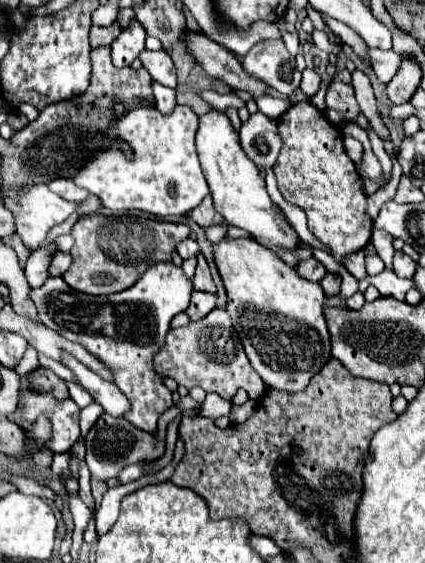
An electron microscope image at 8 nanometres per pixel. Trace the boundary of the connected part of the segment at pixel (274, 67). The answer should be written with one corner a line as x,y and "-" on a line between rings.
267,39
253,45
243,57
243,67
247,73
269,83
283,95
293,93
301,81
301,73
295,67
295,57
287,51
281,39

